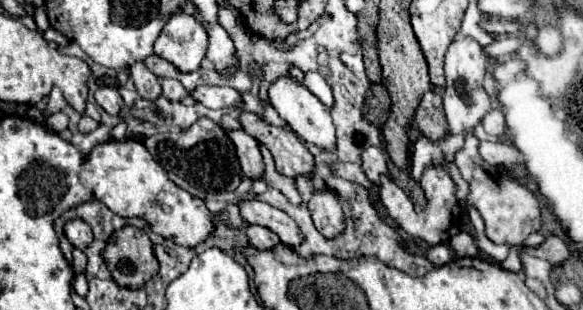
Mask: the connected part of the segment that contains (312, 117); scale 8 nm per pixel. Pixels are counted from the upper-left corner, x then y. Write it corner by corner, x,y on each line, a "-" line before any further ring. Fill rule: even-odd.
279,78
269,88
269,100
273,108
279,112
279,116
289,124
289,128
305,142
315,144
325,150
335,150
335,126
329,114
329,108
325,108
317,96
313,96
301,82
295,78

